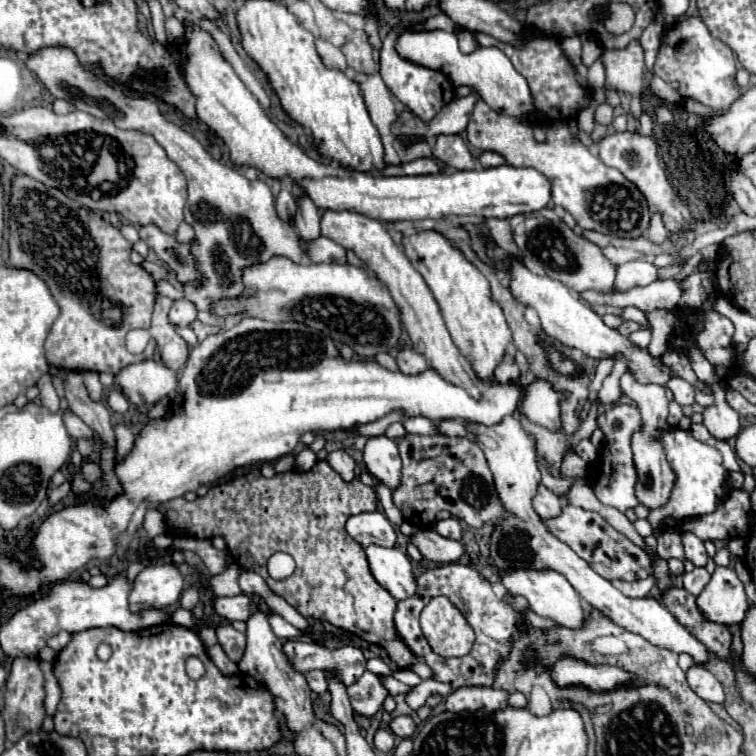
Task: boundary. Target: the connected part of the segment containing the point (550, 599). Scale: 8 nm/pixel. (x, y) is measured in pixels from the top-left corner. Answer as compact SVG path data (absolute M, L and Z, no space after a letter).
M518 568L518 570L500 572L500 578L502 578L504 588L514 596L526 598L526 602L530 604L530 610L534 614L538 614L540 618L550 618L554 624L566 626L572 630L578 630L584 626L584 622L588 618L588 608L586 608L584 600L580 598L580 594L576 594L574 586L562 574L558 574L554 570Z

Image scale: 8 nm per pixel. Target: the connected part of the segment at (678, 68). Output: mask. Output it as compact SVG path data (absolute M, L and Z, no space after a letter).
M684 18L672 28L666 28L662 36L662 46L654 64L654 74L672 82L680 82L680 94L684 98L694 98L714 110L726 112L736 98L740 98L742 90L736 84L736 62L732 50L712 38L702 18Z

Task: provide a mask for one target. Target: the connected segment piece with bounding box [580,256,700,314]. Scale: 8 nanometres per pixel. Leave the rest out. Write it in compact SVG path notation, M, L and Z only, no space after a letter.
M692 256L686 266L680 270L678 278L674 280L660 280L660 282L652 282L644 288L632 288L628 292L618 292L618 294L600 294L600 292L582 292L580 298L584 298L590 304L608 304L608 306L634 306L642 312L652 312L656 308L676 308L678 300L680 300L680 286L678 282L694 272L694 266L700 258Z

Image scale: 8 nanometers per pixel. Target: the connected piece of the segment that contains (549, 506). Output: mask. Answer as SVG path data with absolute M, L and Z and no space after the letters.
M540 484L538 492L534 496L534 510L540 514L542 520L550 520L550 518L556 518L562 514L562 504L554 492L550 492L546 486Z

